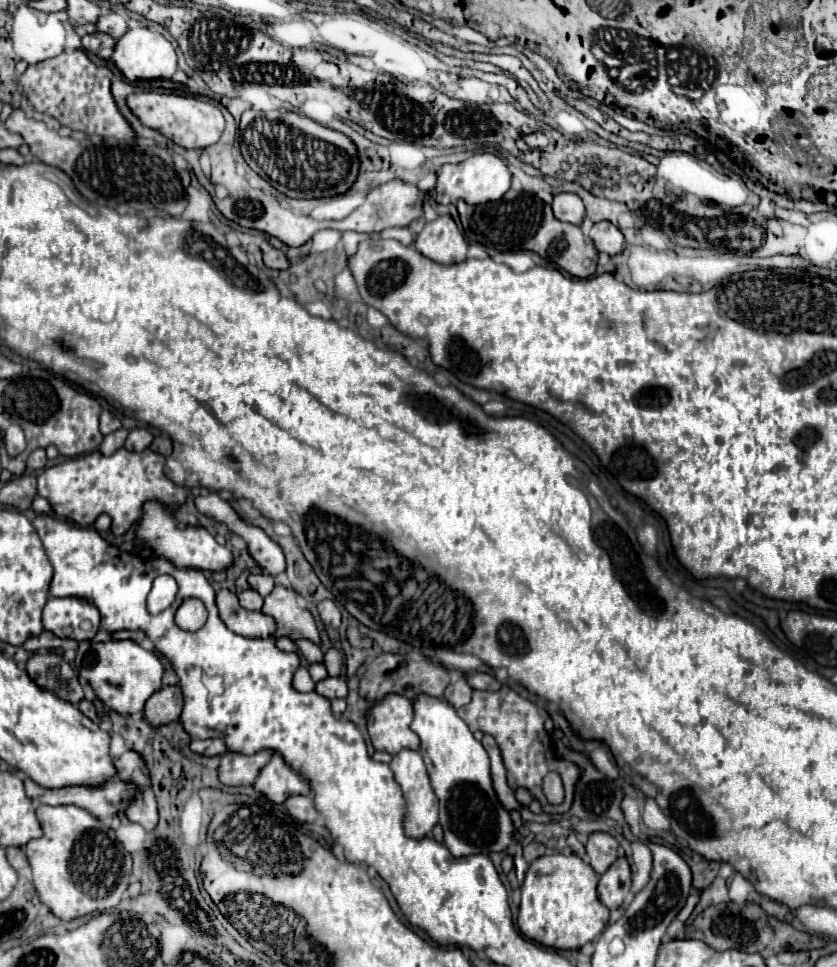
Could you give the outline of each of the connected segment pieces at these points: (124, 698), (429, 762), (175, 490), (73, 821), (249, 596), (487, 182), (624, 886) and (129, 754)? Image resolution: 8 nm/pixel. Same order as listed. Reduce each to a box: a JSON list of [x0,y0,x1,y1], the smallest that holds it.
[[75,640,163,714],[411,696,515,858],[37,448,187,536],[25,806,131,920],[239,590,263,610],[437,152,511,204],[597,858,631,910],[115,750,145,780]]

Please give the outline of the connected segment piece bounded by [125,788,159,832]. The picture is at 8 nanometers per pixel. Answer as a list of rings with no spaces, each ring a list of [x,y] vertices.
[[[143,788],[143,796],[139,796],[139,800],[135,800],[135,804],[131,804],[131,808],[127,808],[125,816],[131,822],[141,824],[147,832],[151,832],[157,826],[159,810],[157,810],[157,800],[155,800],[155,794],[151,792],[151,788]]]

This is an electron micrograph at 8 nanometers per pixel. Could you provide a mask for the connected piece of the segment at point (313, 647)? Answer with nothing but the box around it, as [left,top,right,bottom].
[295,638,323,662]

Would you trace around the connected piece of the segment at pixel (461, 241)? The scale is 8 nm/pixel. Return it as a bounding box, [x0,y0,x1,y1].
[413,214,467,264]

